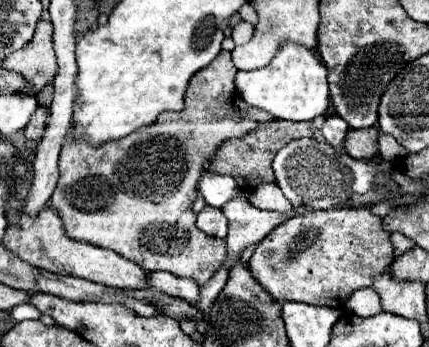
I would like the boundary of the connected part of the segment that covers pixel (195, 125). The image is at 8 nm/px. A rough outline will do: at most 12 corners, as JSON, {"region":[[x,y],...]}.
{"region":[[220,52],[186,108],[90,148],[50,198],[66,236],[206,284],[198,176],[268,112]]}

